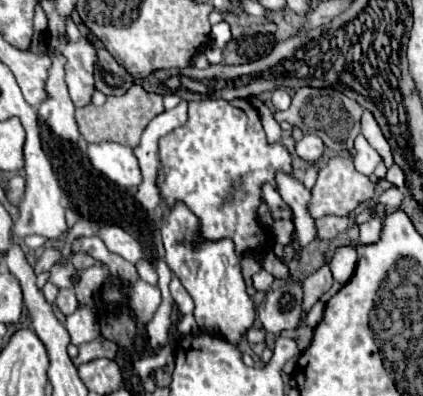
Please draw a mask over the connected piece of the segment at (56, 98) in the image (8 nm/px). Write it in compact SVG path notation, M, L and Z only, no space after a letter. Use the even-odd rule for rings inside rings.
M49 50L47 54L51 58L51 68L49 68L49 76L45 82L47 100L41 102L39 114L49 124L55 136L77 142L79 130L77 130L75 116L73 116L75 106L67 102L69 92L65 84L65 56L61 56L61 52L57 50Z

